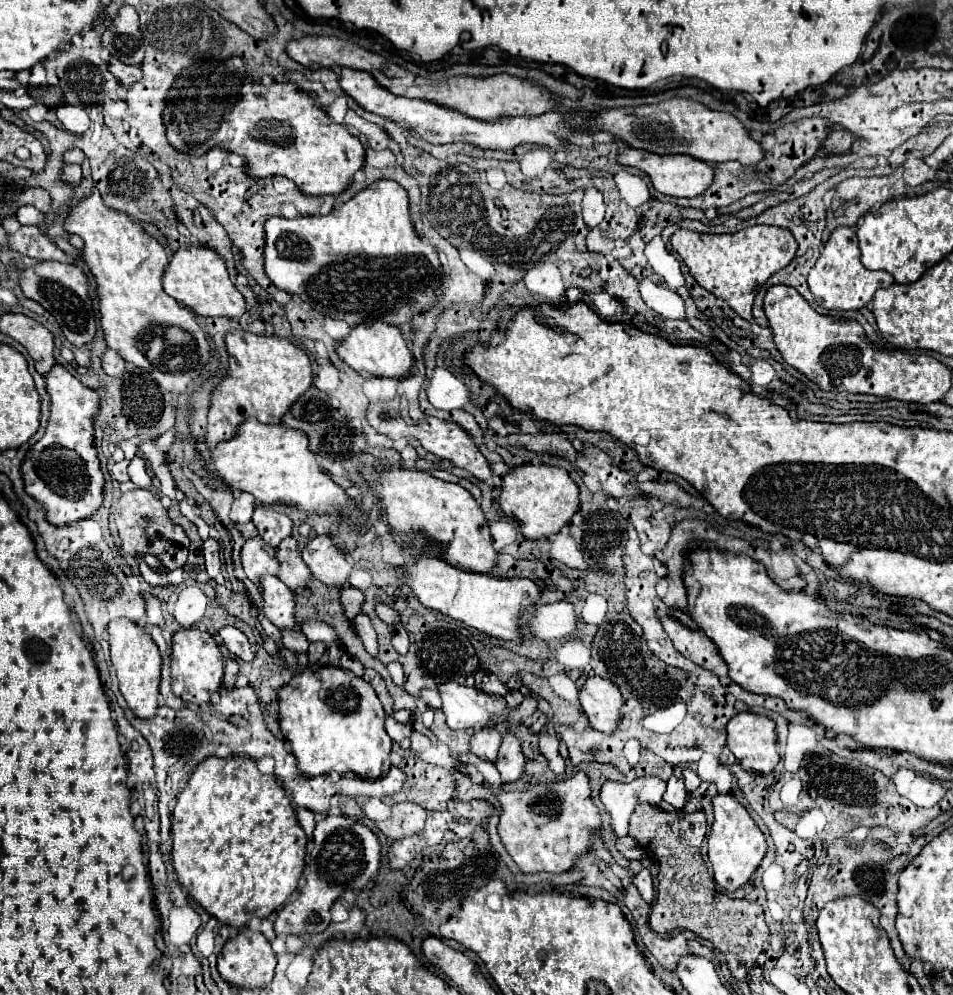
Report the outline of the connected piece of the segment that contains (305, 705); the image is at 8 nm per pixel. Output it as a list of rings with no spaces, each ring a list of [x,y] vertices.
[[[318,667],[306,669],[304,673],[292,677],[288,685],[278,689],[280,701],[280,729],[284,737],[292,745],[292,753],[298,759],[298,769],[308,779],[318,775],[330,775],[332,771],[338,775],[346,775],[352,771],[356,777],[362,779],[380,779],[384,775],[386,759],[390,757],[392,739],[386,733],[386,711],[382,709],[380,699],[376,697],[374,689],[354,673],[338,667]]]

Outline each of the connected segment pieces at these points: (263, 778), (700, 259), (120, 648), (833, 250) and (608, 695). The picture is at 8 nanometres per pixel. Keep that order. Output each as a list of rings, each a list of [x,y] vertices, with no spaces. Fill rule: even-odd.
[[[230,755],[226,759],[218,759],[218,757],[204,759],[194,769],[186,789],[178,795],[176,807],[172,811],[172,847],[174,847],[172,865],[174,865],[176,877],[180,879],[180,883],[184,883],[184,891],[192,899],[192,903],[204,907],[208,911],[208,915],[218,919],[222,925],[230,925],[230,927],[236,927],[236,929],[244,929],[254,915],[260,917],[260,919],[268,919],[296,891],[300,875],[302,875],[302,869],[304,869],[304,847],[306,847],[306,841],[308,839],[306,839],[304,831],[300,829],[300,825],[298,825],[298,821],[294,817],[294,811],[290,807],[290,799],[286,797],[286,791],[276,783],[276,777],[260,773],[258,767],[256,767],[256,761],[250,761],[246,757]]]
[[[754,225],[732,235],[678,229],[672,235],[670,245],[686,263],[690,275],[700,287],[726,301],[740,317],[748,321],[752,321],[752,301],[758,287],[762,287],[772,273],[784,269],[796,253],[796,241],[792,233],[772,225]]]
[[[112,619],[108,623],[108,635],[110,635],[110,659],[116,669],[120,693],[124,695],[130,711],[136,717],[154,719],[154,713],[158,711],[158,687],[162,665],[158,645],[142,627],[138,627],[130,619]]]
[[[838,227],[832,231],[830,239],[826,241],[822,255],[818,257],[816,265],[808,275],[808,287],[816,299],[816,303],[824,309],[862,309],[874,297],[876,289],[890,287],[894,283],[888,271],[868,271],[860,263],[860,249],[854,227]]]
[[[588,677],[580,689],[580,705],[590,725],[602,733],[614,733],[622,721],[622,693],[604,677]]]

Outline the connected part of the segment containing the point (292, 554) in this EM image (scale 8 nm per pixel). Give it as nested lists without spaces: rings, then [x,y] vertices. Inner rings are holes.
[[[288,537],[280,543],[278,551],[278,561],[280,561],[280,581],[284,581],[284,585],[290,589],[290,591],[302,591],[308,587],[308,583],[312,581],[312,575],[310,575],[310,569],[306,567],[306,563],[302,561],[300,557],[300,549],[298,549],[298,543],[296,539]]]

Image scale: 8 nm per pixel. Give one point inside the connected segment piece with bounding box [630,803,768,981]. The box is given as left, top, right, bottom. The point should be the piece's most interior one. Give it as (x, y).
(686, 899)

